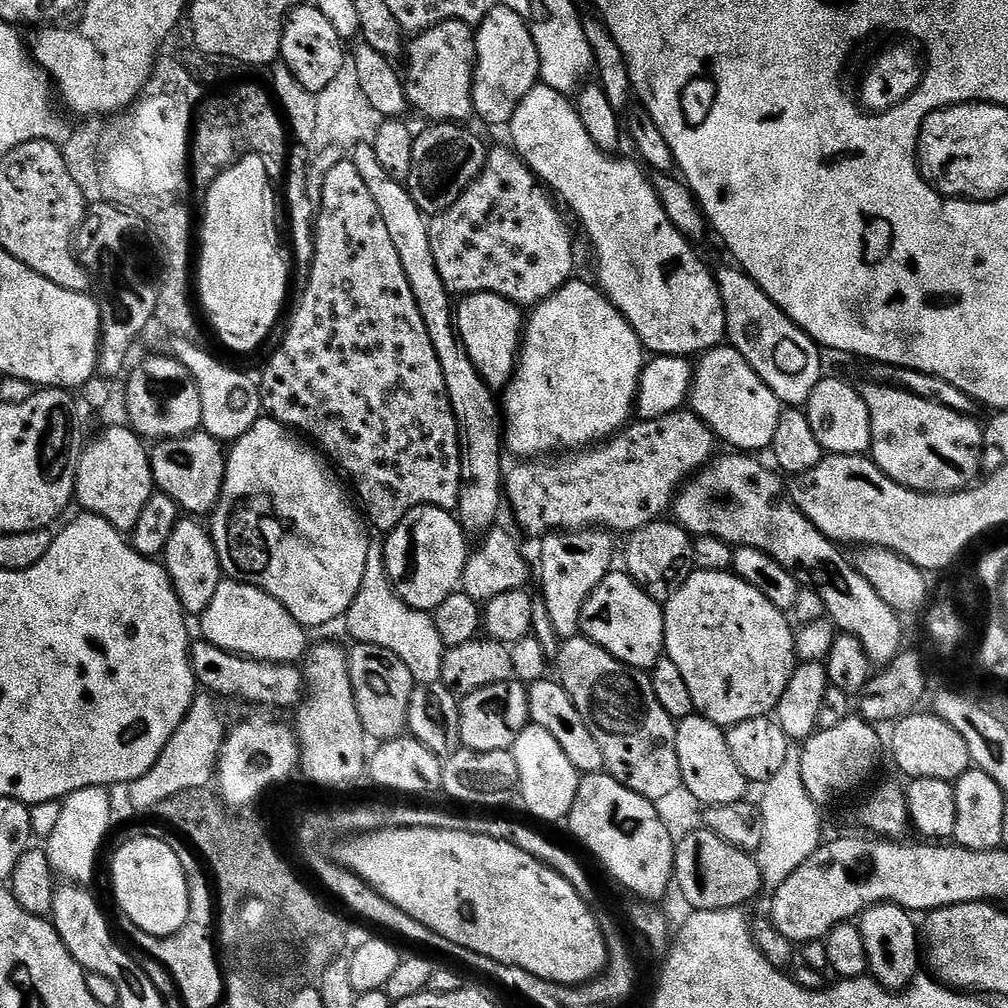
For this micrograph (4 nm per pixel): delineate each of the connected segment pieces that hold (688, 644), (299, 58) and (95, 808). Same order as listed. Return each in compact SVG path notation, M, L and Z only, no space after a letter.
M689 571L683 584L668 597L664 609L664 651L666 659L678 666L690 690L693 709L710 722L731 726L750 718L775 713L782 690L796 667L794 628L789 617L758 594L741 576L726 572Z
M301 2L285 19L284 33L280 39L280 56L294 78L302 82L302 86L318 93L330 86L330 82L334 82L334 77L338 75L338 70L342 70L346 62L346 44L315 3Z
M83 788L64 797L58 826L46 840L46 851L57 877L73 884L91 885L96 876L100 847L108 836L108 827L113 824L108 788Z

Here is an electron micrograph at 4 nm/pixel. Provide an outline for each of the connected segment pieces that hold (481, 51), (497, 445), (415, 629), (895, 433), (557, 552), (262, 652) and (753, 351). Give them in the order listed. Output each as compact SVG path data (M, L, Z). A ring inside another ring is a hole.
M497 6L486 14L474 32L474 67L472 69L472 111L488 124L507 125L516 104L540 80L540 59L528 23L514 10Z
M367 141L359 143L351 149L350 159L356 170L360 173L364 184L372 195L374 202L377 203L382 220L386 224L390 238L393 239L394 248L401 259L402 268L406 272L406 278L414 291L415 301L418 302L419 313L422 314L423 322L426 323L427 334L430 342L434 345L434 352L438 356L439 366L442 367L442 376L446 381L447 397L450 398L451 409L454 412L455 424L458 426L459 448L460 448L460 488L459 502L456 507L456 516L460 521L461 528L467 533L486 532L496 523L496 516L499 508L502 508L502 481L503 471L500 468L500 452L502 453L502 438L500 435L500 424L498 421L499 407L498 402L493 398L493 391L485 383L473 363L470 362L469 355L461 346L460 337L456 333L454 304L451 293L442 282L440 273L434 261L434 252L430 247L429 221L419 206L409 194L407 187L396 179L390 178L390 174L383 169L378 160L377 152L372 144Z
M374 540L369 543L365 573L362 583L344 615L344 623L355 643L382 646L397 654L409 667L412 677L419 684L439 683L442 662L446 651L431 615L410 607L400 596L388 576L385 566L384 543Z
M865 383L863 387L862 395L869 410L872 427L870 456L895 484L912 488L915 492L951 494L969 487L977 479L976 472L981 471L984 434L981 425L976 425L971 415L955 412L934 400L915 396L901 388L870 383Z
M599 528L557 530L539 537L540 592L550 618L550 626L560 638L575 636L580 632L580 614L586 598L613 571L613 533Z
M221 579L218 594L214 594L214 602L206 606L204 615L199 617L198 624L204 631L201 632L203 639L209 640L214 646L255 660L269 660L275 664L296 664L305 659L310 647L309 633L280 605L279 599L271 596L263 587L243 580Z
M731 267L716 270L714 274L726 318L727 343L746 358L746 362L783 405L803 407L822 378L819 345L801 331L743 269Z

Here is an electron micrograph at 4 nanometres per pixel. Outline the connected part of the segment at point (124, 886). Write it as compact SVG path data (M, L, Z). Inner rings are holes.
M136 836L133 840L126 841L112 860L112 892L116 895L117 906L128 915L131 927L146 930L146 934L169 936L182 930L182 926L188 920L188 879L182 862L178 862L178 854L174 854L167 839Z

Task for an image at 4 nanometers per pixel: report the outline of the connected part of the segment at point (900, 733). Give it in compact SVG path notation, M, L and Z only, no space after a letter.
M934 714L920 715L903 716L891 725L893 762L905 772L905 777L914 780L938 778L954 782L966 769L973 767L970 750L966 750L966 742L962 742L962 734Z

